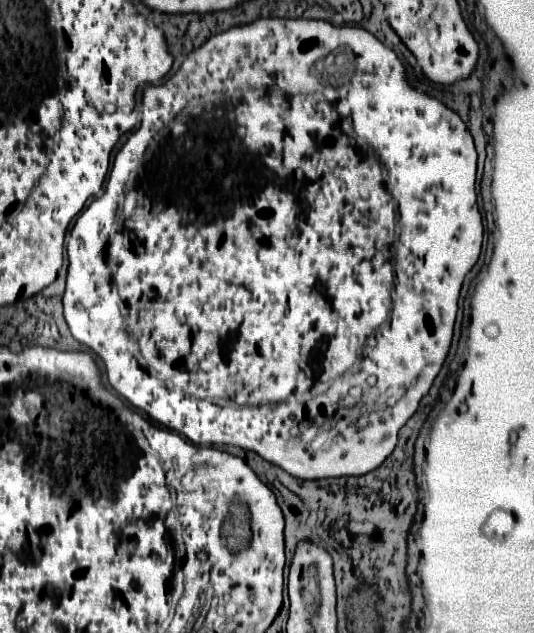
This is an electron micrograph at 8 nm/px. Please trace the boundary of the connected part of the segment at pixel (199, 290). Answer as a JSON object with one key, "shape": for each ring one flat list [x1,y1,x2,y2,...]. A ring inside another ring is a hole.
{"shape":[[258,19,256,23,230,27,220,35,212,35,212,39,192,51,192,55,186,55,176,75,162,85,148,85,142,91,140,127,132,131,116,153,104,193,80,213,70,231,70,265,62,299,64,319,72,337,102,359,108,383,114,391,150,419,184,435,192,443,234,445,254,451,296,479,360,477,380,467,394,451,400,427,416,413,422,397,440,373,452,343,462,281,480,257,482,235,484,225,476,197,476,149,472,135,464,121,444,103,410,89,404,79,404,67,392,49,362,27,336,27,322,19],[338,49,352,51,354,55,344,57,346,87,332,87,336,93,340,91,340,95,346,95,346,141,342,117,336,109,340,99,322,99,320,91,326,85,314,75,314,65],[398,223,402,235,394,247],[366,349,372,349,374,357,364,355,358,371,372,383,372,391,378,391,376,403,372,403,368,411,356,411,356,419,344,419,344,423,340,423,340,419,328,415,328,407,324,407,320,399,312,399,310,403,298,401,308,395,316,381,324,379,324,373,326,383,346,375,360,351],[290,439,294,439,296,445,288,449,286,443]]}

